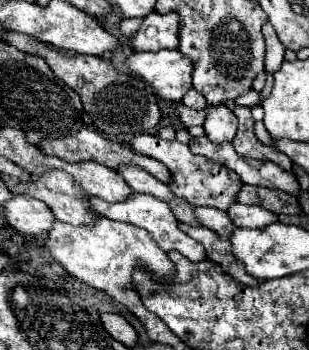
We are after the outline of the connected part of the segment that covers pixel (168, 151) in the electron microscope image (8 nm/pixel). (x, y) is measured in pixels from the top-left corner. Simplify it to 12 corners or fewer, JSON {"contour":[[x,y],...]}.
{"contour":[[142,134],[138,154],[172,174],[168,184],[192,206],[222,212],[238,198],[236,172],[192,154],[178,140]]}

